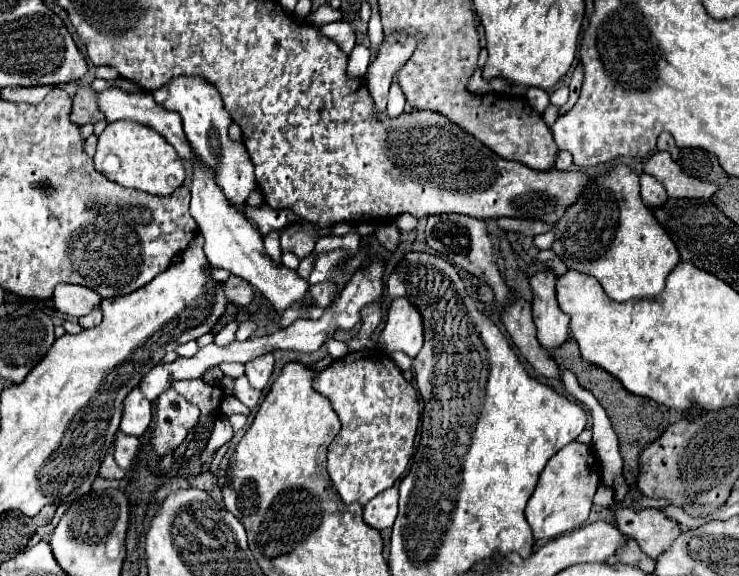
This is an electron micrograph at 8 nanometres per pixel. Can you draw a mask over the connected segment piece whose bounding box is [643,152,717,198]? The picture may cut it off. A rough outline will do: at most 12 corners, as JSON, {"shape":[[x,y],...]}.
{"shape":[[655,152],[643,172],[669,198],[711,198],[715,184],[685,174],[669,152]]}

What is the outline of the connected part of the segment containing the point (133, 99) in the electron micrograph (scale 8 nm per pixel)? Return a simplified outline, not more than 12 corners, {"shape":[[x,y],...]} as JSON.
{"shape":[[97,92],[107,122],[135,120],[159,130],[191,162],[179,114],[159,108],[149,92]]}

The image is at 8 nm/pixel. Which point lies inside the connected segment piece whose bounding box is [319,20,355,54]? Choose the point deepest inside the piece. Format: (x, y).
(342, 33)

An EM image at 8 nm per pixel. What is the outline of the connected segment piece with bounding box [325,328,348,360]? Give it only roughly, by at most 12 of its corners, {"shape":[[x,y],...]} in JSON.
{"shape":[[339,328],[329,332],[327,351],[335,360],[348,354],[347,345],[334,339]]}

